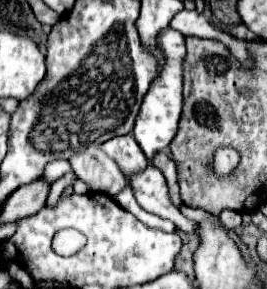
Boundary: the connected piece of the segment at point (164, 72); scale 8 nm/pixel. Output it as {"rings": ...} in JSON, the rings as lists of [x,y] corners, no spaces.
{"rings":[[[167,27],[165,31],[159,33],[157,37],[159,49],[165,55],[165,63],[159,71],[159,77],[151,83],[149,91],[143,97],[139,115],[135,119],[135,127],[133,127],[133,135],[139,143],[139,147],[145,151],[147,159],[151,161],[153,155],[161,149],[165,149],[171,139],[177,133],[177,123],[181,117],[181,107],[183,107],[183,63],[185,63],[185,35]]]}

